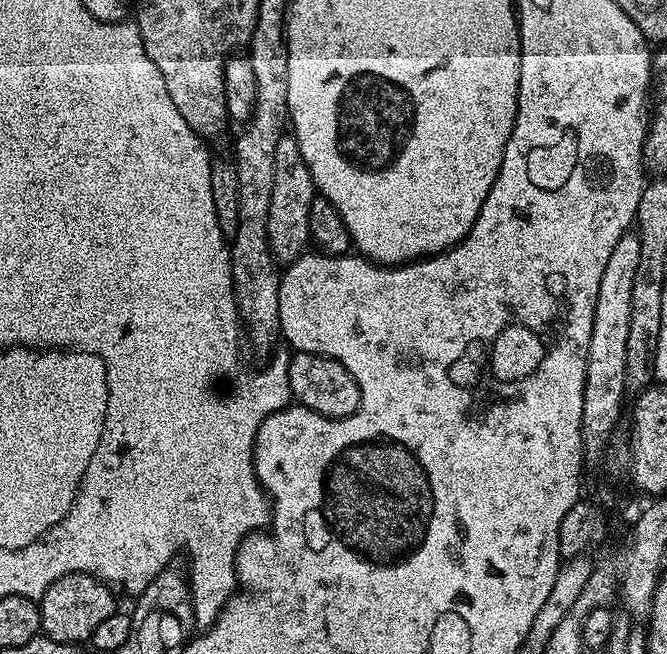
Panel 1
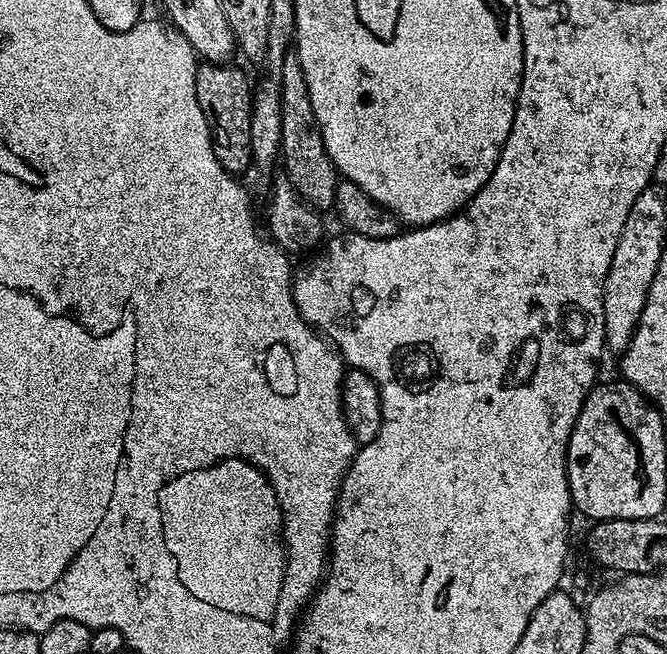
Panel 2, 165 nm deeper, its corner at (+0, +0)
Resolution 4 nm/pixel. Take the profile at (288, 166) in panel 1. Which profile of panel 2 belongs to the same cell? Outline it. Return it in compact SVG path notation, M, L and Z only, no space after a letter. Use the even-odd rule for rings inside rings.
M294 54L285 56L278 75L282 90L280 154L282 168L284 164L283 175L309 207L315 210L331 209L336 203L338 173L334 162L330 162L330 154L326 154L322 130L318 126L318 118L314 118L314 106L310 106L310 90L306 90L306 78L302 74L300 59Z

